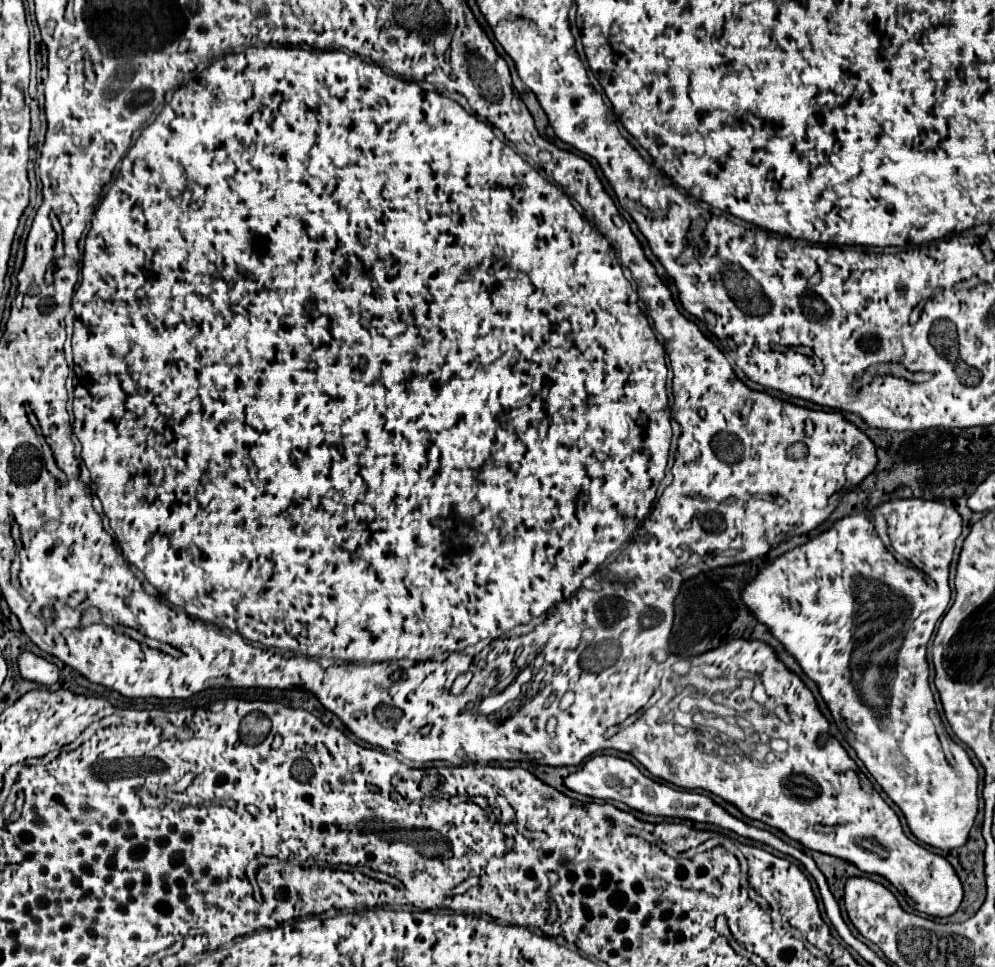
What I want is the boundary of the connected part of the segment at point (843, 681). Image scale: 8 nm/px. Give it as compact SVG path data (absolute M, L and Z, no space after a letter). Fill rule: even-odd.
M916 497L890 499L876 509L876 515L844 515L828 531L776 557L740 593L756 621L770 629L818 685L840 733L886 795L900 807L914 837L942 851L966 845L978 813L978 771L968 753L950 741L956 767L950 767L942 753L938 737L947 732L928 685L926 661L926 645L934 625L950 603L948 573L960 533L962 517L952 507ZM876 517L882 517L882 529L876 527ZM894 747L902 751L902 763L892 761L890 751Z

